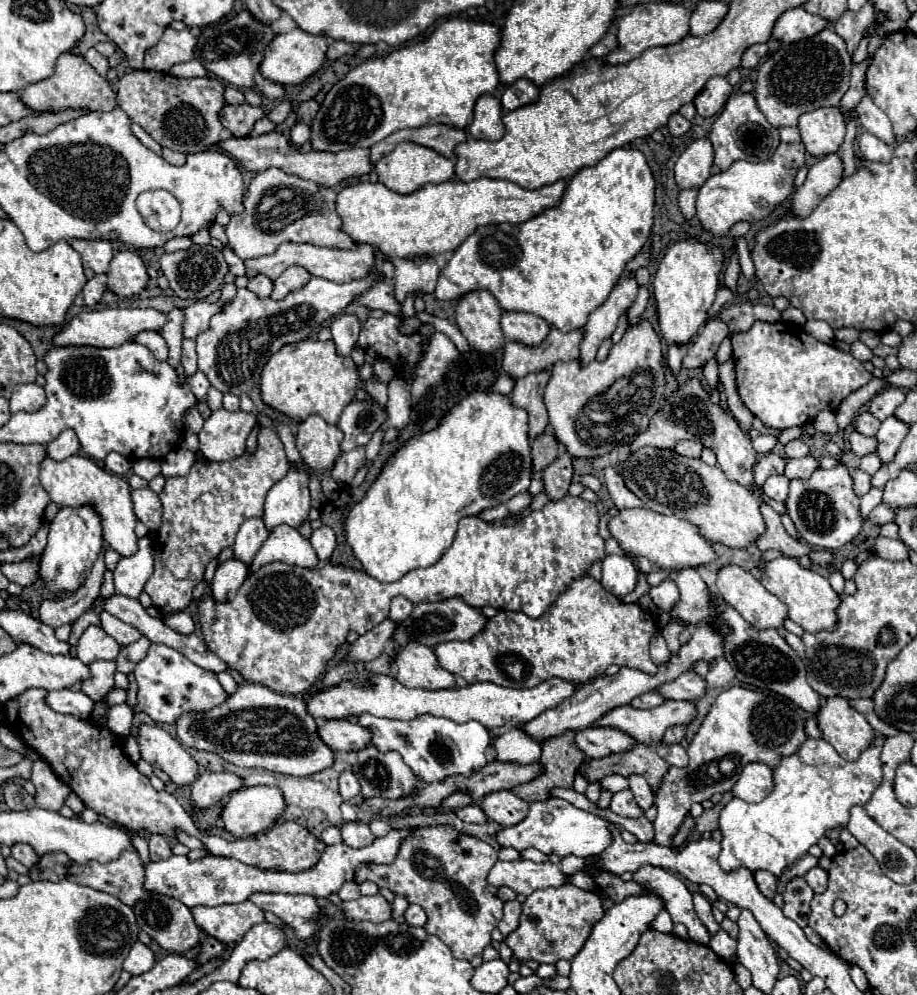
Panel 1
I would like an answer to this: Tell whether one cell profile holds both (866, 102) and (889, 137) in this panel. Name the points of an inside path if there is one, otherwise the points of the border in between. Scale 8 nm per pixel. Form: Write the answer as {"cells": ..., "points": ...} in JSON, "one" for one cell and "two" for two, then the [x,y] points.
{"cells":"one","points":[[883,123]]}

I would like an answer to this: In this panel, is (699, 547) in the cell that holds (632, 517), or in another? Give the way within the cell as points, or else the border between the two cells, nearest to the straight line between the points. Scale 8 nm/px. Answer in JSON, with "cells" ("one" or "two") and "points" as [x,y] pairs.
{"cells":"one","points":[[652,523]]}

